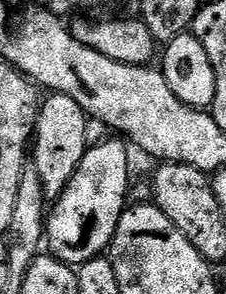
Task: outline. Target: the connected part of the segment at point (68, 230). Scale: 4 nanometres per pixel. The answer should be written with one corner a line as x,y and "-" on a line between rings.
109,136
90,145
89,149
85,151
83,160
79,160
79,168
75,172
75,176
71,176
71,184
67,184
67,188
61,197
52,203
47,214
45,238
48,253
52,254
54,258
66,262
68,266
80,268
90,262
92,258
100,258
108,251
109,245
113,243
115,228
119,224
121,214
127,209
125,197
129,194
128,149
130,150
130,147
120,137

